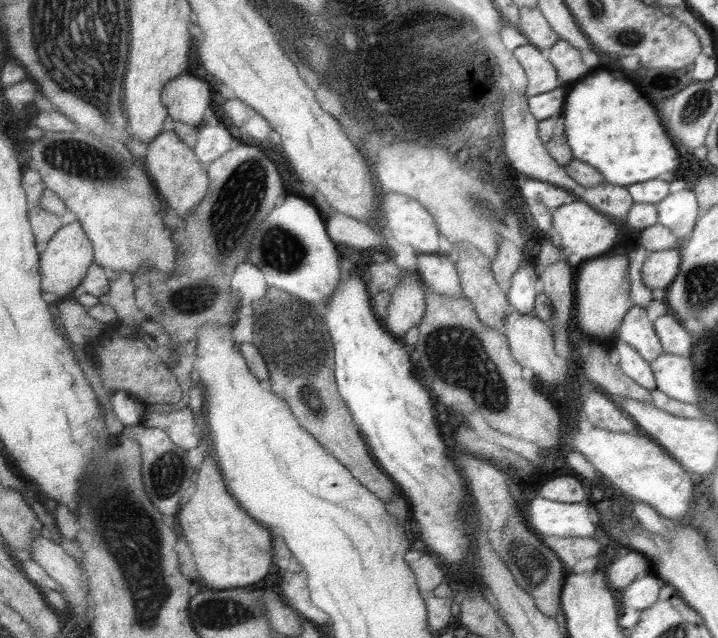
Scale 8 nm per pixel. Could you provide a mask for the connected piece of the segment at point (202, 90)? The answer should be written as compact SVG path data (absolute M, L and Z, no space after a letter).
M185 72L165 84L161 92L161 102L173 122L201 126L211 104L211 90L207 82Z

